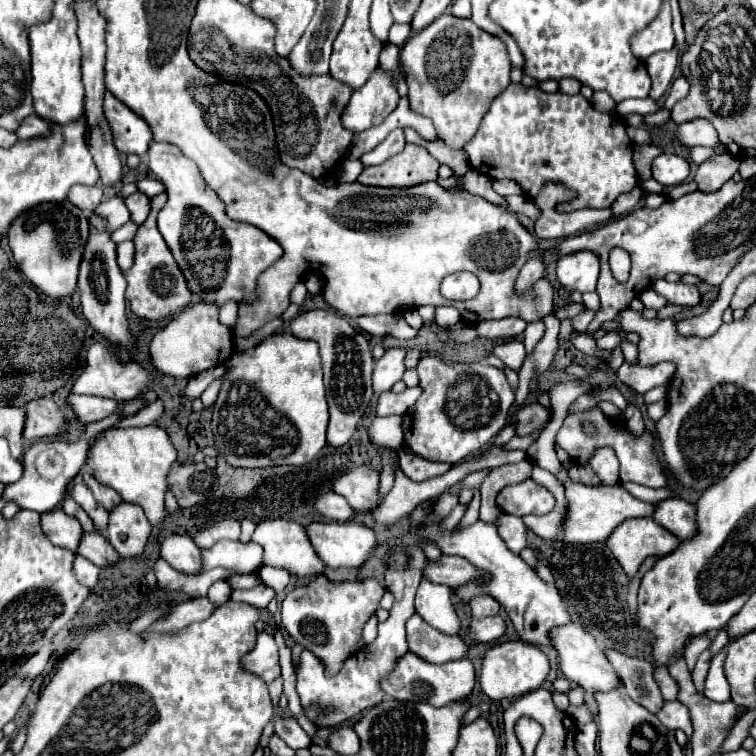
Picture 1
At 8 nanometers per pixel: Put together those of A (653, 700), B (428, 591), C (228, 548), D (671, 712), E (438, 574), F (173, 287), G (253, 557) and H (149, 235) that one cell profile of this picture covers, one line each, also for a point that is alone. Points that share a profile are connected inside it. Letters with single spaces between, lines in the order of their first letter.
A
B
C G
D
E
F H

